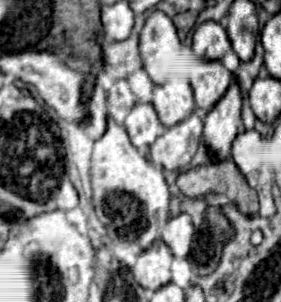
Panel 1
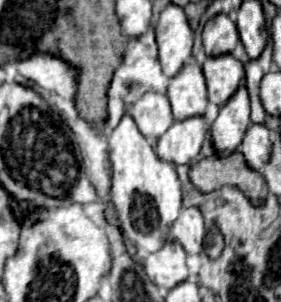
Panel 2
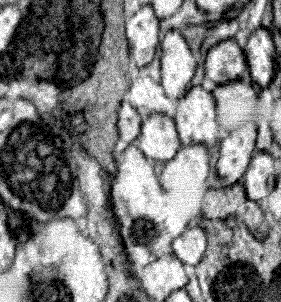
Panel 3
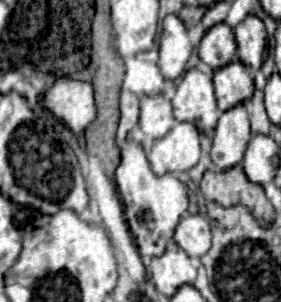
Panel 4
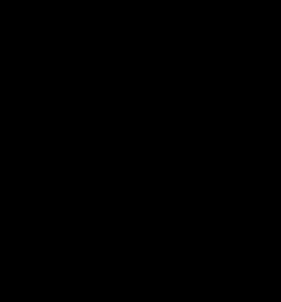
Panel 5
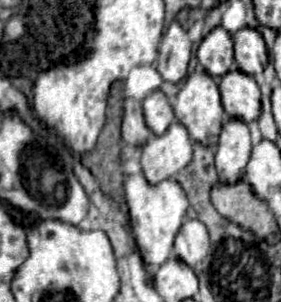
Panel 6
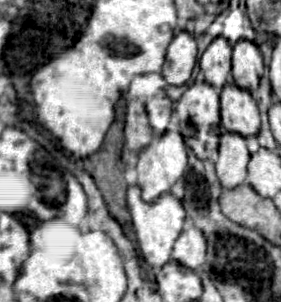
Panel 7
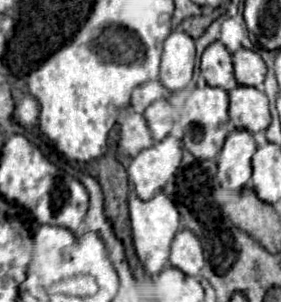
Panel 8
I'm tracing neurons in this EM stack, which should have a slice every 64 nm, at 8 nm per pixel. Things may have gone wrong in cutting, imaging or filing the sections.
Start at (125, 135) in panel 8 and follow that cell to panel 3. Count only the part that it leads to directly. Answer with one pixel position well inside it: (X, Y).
(130, 122)

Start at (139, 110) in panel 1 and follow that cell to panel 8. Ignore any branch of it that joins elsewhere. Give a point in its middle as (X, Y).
(160, 116)

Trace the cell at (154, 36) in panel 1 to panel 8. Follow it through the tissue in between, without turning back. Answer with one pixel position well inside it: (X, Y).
(179, 56)

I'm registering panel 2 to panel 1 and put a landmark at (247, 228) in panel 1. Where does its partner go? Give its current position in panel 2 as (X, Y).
(255, 208)

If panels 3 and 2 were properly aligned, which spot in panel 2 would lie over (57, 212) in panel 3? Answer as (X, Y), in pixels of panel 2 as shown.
(64, 201)

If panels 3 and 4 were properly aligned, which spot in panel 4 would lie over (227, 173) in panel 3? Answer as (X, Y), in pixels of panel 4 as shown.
(224, 150)

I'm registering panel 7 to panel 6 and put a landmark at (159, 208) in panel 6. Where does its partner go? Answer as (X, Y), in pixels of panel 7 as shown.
(160, 214)

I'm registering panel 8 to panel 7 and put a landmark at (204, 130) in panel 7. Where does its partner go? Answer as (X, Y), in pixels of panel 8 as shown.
(208, 128)

